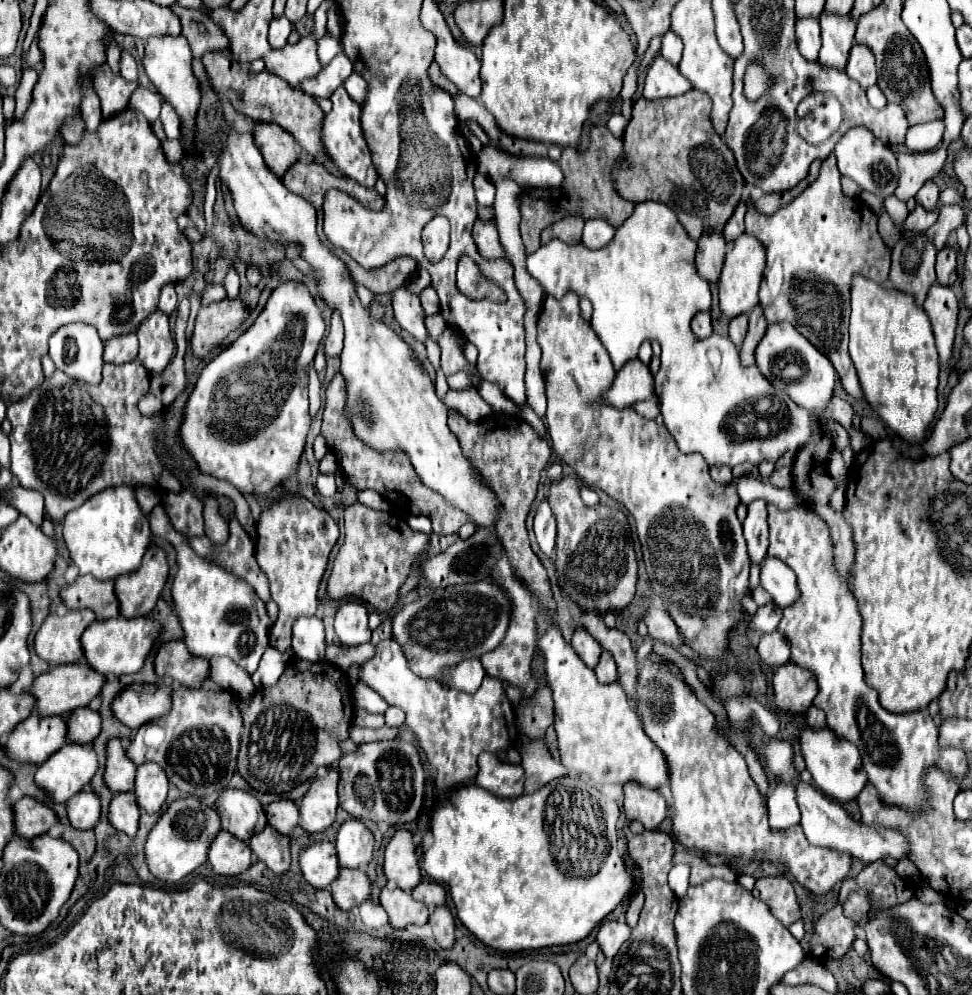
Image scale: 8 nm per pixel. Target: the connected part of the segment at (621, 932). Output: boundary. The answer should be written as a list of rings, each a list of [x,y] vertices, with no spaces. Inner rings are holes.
[[[605,921],[597,931],[597,943],[607,957],[615,957],[619,947],[629,939],[631,927],[625,921]]]

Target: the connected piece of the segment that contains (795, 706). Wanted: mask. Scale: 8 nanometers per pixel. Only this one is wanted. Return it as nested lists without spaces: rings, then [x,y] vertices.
[[[793,663],[779,667],[773,675],[773,699],[785,713],[807,713],[817,695],[817,681],[807,671]]]

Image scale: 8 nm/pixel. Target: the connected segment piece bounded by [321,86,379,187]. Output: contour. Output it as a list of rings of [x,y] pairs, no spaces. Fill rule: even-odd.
[[[343,86],[338,87],[333,95],[333,109],[323,117],[323,131],[321,131],[321,145],[327,159],[337,167],[337,171],[345,177],[355,179],[363,187],[373,187],[377,181],[377,169],[371,161],[371,151],[367,145],[367,139],[363,139],[363,129],[359,125],[359,113],[361,105],[355,103]]]

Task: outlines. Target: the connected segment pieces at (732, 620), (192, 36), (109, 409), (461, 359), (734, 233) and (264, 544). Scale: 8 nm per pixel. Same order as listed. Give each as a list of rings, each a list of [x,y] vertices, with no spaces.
[[[567,293],[563,299],[555,299],[555,297],[545,297],[543,301],[543,309],[539,313],[539,321],[537,321],[537,343],[543,349],[543,357],[541,357],[541,375],[545,379],[545,387],[547,387],[547,431],[551,437],[551,445],[557,453],[557,457],[567,463],[575,473],[579,473],[579,477],[587,483],[587,485],[595,485],[599,489],[603,489],[609,497],[617,499],[619,503],[623,503],[629,513],[635,517],[637,523],[637,535],[641,541],[641,549],[643,549],[643,561],[647,567],[647,575],[651,579],[651,587],[655,591],[655,595],[663,601],[663,605],[667,607],[669,615],[673,617],[673,621],[677,623],[679,631],[683,633],[683,637],[687,639],[687,643],[697,651],[699,659],[719,659],[729,643],[727,635],[729,631],[743,619],[741,617],[741,605],[739,599],[743,593],[747,593],[747,579],[749,579],[749,559],[747,559],[747,547],[745,547],[745,539],[741,533],[741,521],[735,515],[735,509],[739,505],[739,495],[737,495],[737,487],[735,481],[731,483],[717,483],[711,479],[709,475],[709,465],[707,461],[703,461],[703,457],[699,457],[699,453],[679,453],[679,447],[675,445],[675,439],[667,433],[665,425],[657,425],[653,419],[645,419],[641,417],[633,407],[627,409],[611,409],[611,405],[607,405],[603,401],[603,393],[607,393],[607,389],[611,389],[611,381],[615,381],[615,367],[609,359],[609,353],[605,351],[603,343],[599,341],[597,333],[591,329],[591,325],[581,317],[581,309],[579,309],[579,297],[575,293]]]
[[[179,3],[171,5],[171,11],[175,11],[183,23],[183,35],[187,37],[193,49],[193,57],[201,59],[207,51],[219,51],[227,47],[229,41],[225,33],[219,29],[219,25],[209,21],[209,17],[203,11],[187,9]]]
[[[131,361],[131,363],[123,363],[123,365],[113,365],[113,363],[105,363],[103,367],[103,381],[99,385],[87,385],[83,381],[77,381],[73,377],[67,377],[63,371],[55,371],[53,377],[45,379],[43,385],[39,385],[37,389],[31,391],[31,395],[27,395],[25,399],[19,399],[15,403],[11,403],[7,407],[7,419],[13,425],[13,431],[9,435],[11,441],[11,473],[19,479],[19,485],[25,489],[37,489],[43,493],[45,497],[45,513],[53,519],[53,521],[63,521],[65,515],[79,507],[83,501],[87,501],[91,495],[111,487],[111,485],[149,485],[149,487],[157,487],[159,491],[181,491],[183,485],[179,481],[179,477],[173,473],[173,469],[167,465],[165,457],[161,455],[161,443],[159,443],[159,431],[165,427],[165,413],[159,411],[155,415],[143,415],[139,411],[139,401],[149,393],[149,373],[143,369],[143,365],[139,361]]]
[[[449,329],[441,335],[439,345],[441,345],[441,351],[443,351],[443,371],[445,371],[445,373],[457,373],[457,371],[461,371],[461,369],[471,369],[471,371],[475,371],[475,367],[467,363],[465,355],[461,353],[461,349],[459,349],[459,345],[457,345],[457,341],[453,339],[453,335],[451,335]]]
[[[741,201],[733,213],[733,217],[727,221],[725,229],[723,229],[723,237],[725,241],[733,241],[737,239],[745,229],[743,229],[743,215],[745,215],[745,201]]]
[[[283,493],[261,511],[257,537],[255,557],[259,567],[267,573],[273,601],[279,605],[279,619],[271,627],[269,643],[279,651],[287,651],[291,647],[291,625],[295,617],[315,615],[319,583],[327,569],[329,553],[339,539],[339,527],[325,509],[315,507],[303,495]]]

